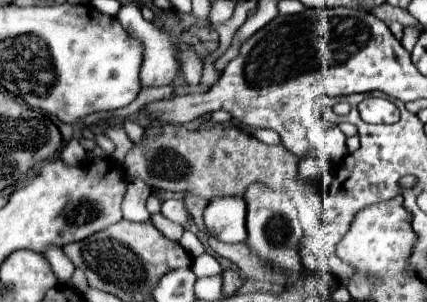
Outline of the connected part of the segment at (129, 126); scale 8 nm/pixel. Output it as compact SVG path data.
M124 121L124 131L128 133L128 137L134 141L134 143L140 143L142 141L142 135L144 135L144 129L138 125L138 123L134 123L134 121Z

